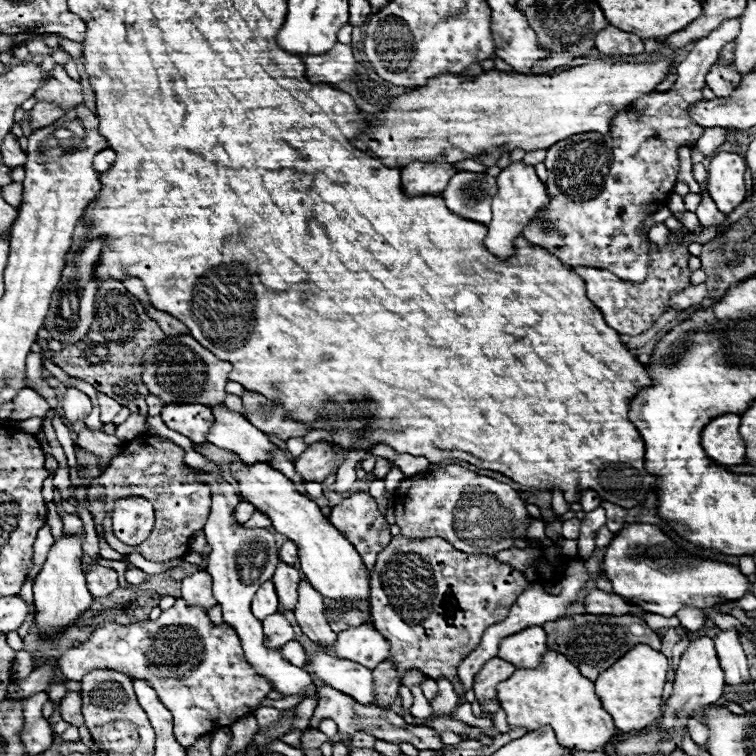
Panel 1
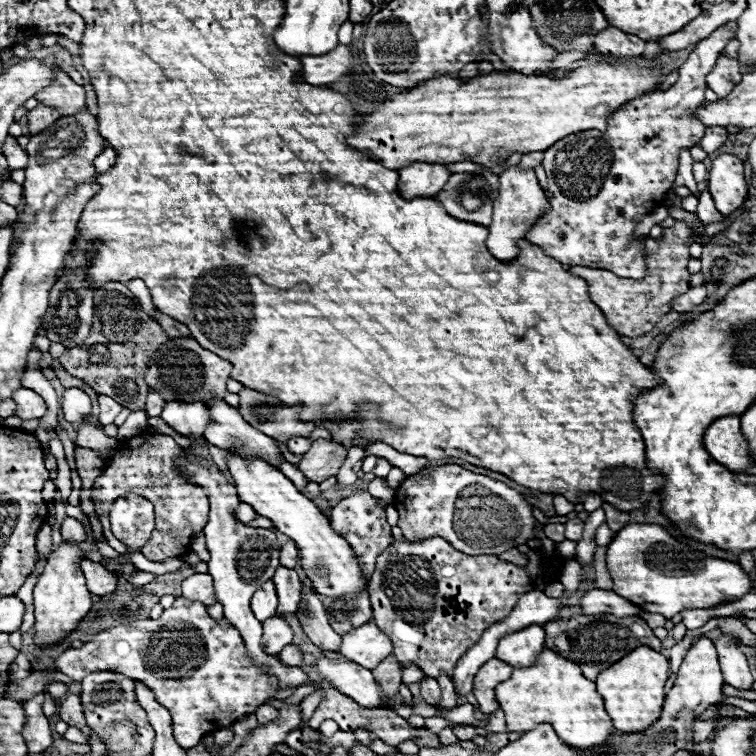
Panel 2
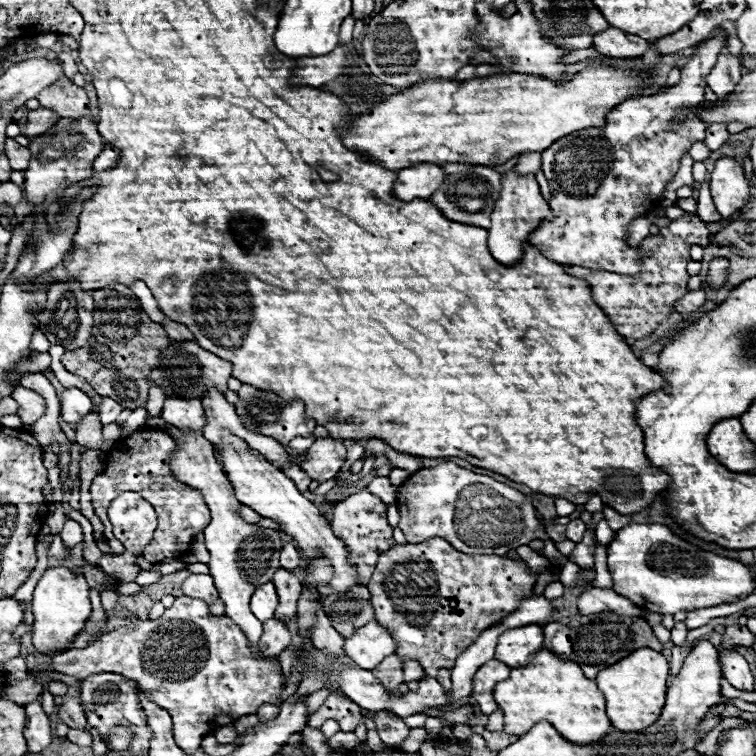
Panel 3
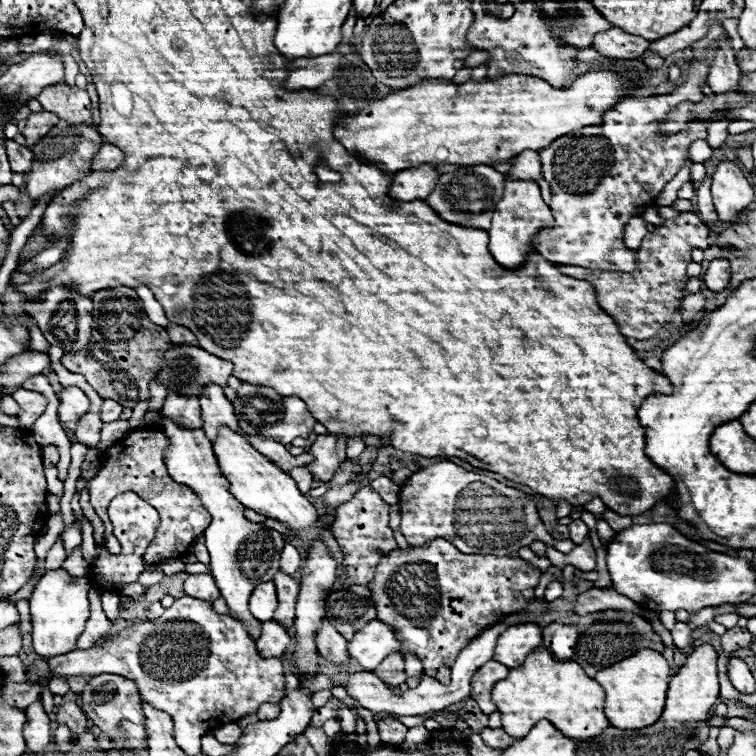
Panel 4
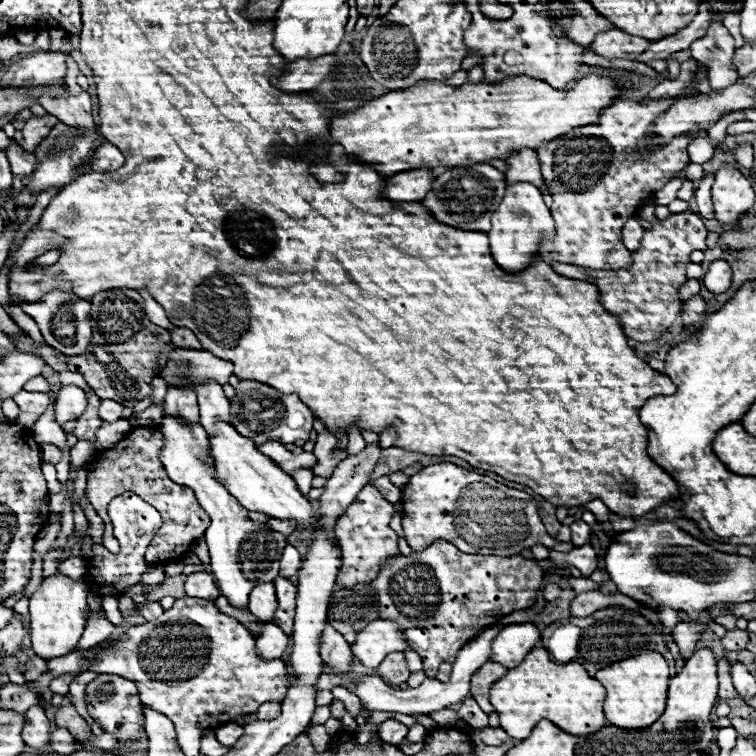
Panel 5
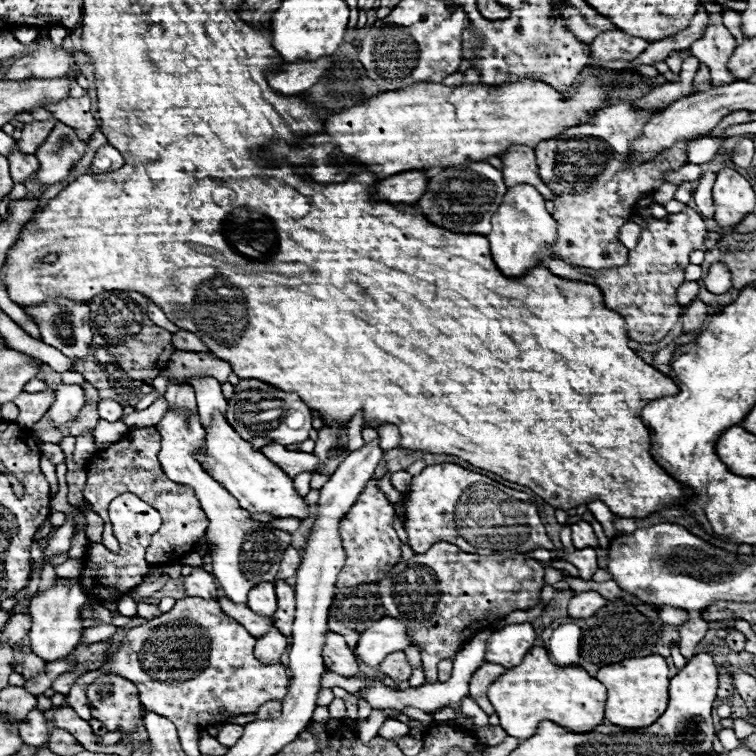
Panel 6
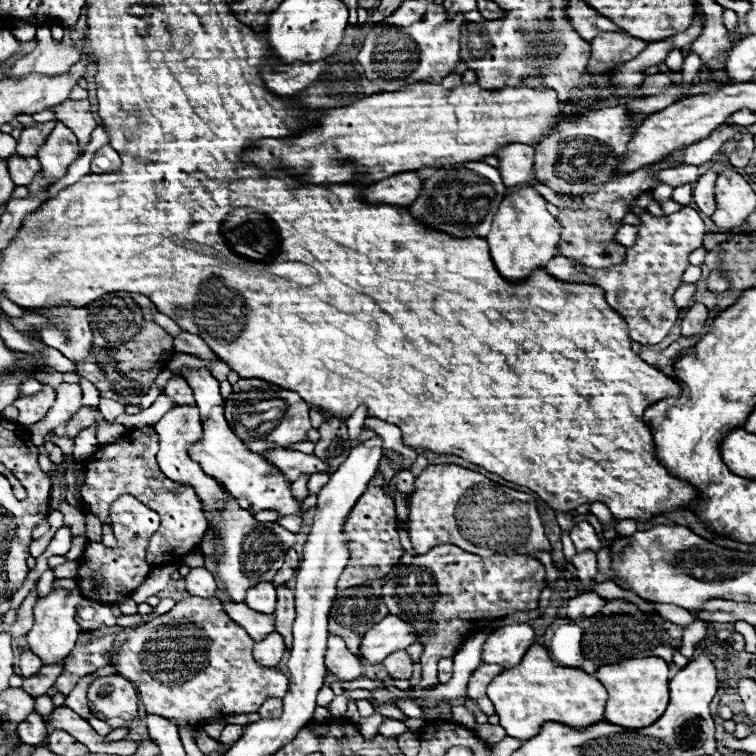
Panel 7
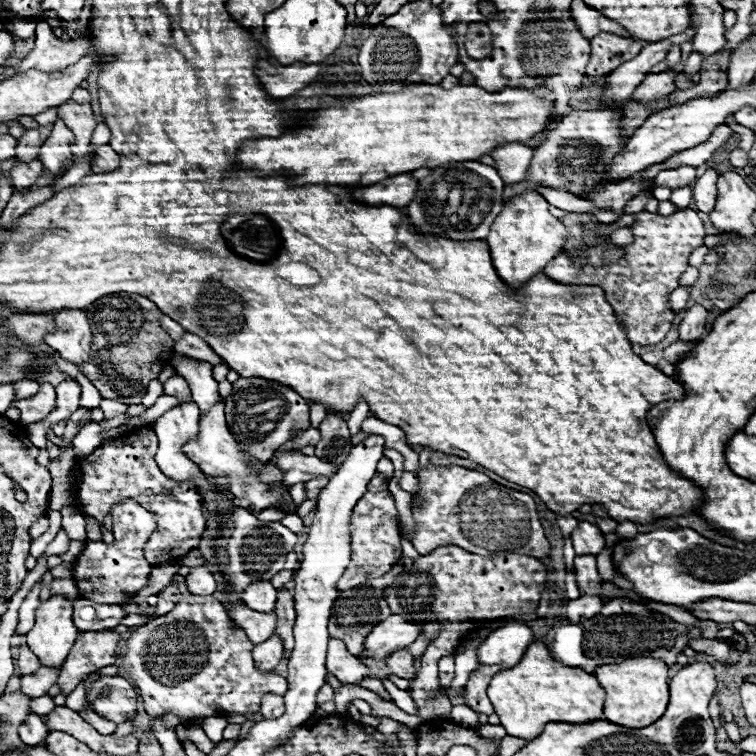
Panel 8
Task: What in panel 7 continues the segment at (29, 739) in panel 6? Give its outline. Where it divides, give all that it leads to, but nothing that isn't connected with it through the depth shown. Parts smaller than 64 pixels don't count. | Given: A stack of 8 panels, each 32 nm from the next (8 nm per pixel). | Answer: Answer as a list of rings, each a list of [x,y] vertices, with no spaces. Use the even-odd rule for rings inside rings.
[[[32,712],[24,722],[20,722],[18,726],[18,736],[22,740],[22,744],[30,744],[30,746],[42,746],[48,738],[48,726],[42,720],[40,714]]]

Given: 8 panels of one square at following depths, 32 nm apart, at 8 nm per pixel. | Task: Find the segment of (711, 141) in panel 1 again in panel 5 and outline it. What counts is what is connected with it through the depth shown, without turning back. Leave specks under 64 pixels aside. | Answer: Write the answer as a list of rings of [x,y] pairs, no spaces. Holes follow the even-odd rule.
[[[740,112],[726,114],[720,122],[716,122],[716,124],[708,130],[708,138],[710,138],[714,144],[720,144],[720,142],[726,138],[726,128],[728,128],[730,124],[734,124],[734,122],[742,122],[742,120],[746,120],[746,118],[744,118],[744,114],[740,114]]]

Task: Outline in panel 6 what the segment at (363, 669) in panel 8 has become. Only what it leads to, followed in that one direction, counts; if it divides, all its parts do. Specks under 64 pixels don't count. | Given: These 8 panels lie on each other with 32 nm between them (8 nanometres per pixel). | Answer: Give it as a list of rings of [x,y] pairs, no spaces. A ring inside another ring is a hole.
[[[328,630],[326,634],[326,646],[324,646],[324,664],[330,672],[340,674],[342,678],[354,678],[358,676],[358,660],[346,646],[344,638],[340,634],[334,634]]]

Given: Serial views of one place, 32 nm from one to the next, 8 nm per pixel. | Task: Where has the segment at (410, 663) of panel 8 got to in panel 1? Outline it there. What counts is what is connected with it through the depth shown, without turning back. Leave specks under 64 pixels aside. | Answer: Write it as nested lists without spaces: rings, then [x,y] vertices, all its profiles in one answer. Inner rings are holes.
[[[392,660],[380,662],[376,670],[372,670],[374,676],[374,686],[376,686],[376,700],[380,708],[390,708],[396,698],[398,698],[398,688],[400,688],[400,678],[396,666],[392,666]]]

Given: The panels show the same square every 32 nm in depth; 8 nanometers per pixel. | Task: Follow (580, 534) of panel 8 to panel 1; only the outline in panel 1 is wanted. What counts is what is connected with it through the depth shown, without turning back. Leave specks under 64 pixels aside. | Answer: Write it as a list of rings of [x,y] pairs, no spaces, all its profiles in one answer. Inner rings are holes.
[[[578,518],[566,520],[562,526],[564,526],[564,532],[562,532],[564,538],[568,538],[568,540],[576,540],[576,538],[580,536],[580,534],[578,534],[578,532],[580,532],[580,520],[578,520]]]

